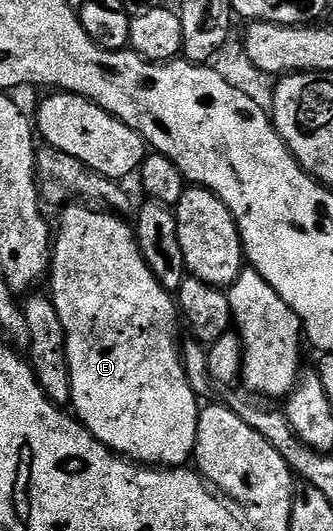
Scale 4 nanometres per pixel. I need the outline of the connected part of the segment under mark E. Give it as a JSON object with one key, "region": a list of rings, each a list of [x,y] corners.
{"region":[[[69,203],[60,210],[61,222],[55,225],[55,236],[51,241],[51,278],[53,277],[53,289],[51,296],[55,303],[55,311],[63,319],[65,328],[65,350],[67,351],[67,363],[71,371],[71,402],[72,412],[78,421],[84,425],[86,431],[95,435],[99,443],[103,443],[118,457],[124,457],[138,465],[150,467],[185,467],[190,464],[193,456],[193,448],[197,442],[197,415],[199,412],[199,398],[191,387],[191,383],[185,374],[183,353],[177,349],[177,317],[179,321],[179,306],[174,294],[164,289],[151,275],[151,269],[141,254],[141,248],[137,246],[137,235],[132,224],[125,222],[124,216],[102,211],[97,207],[90,207],[84,203]]]}

